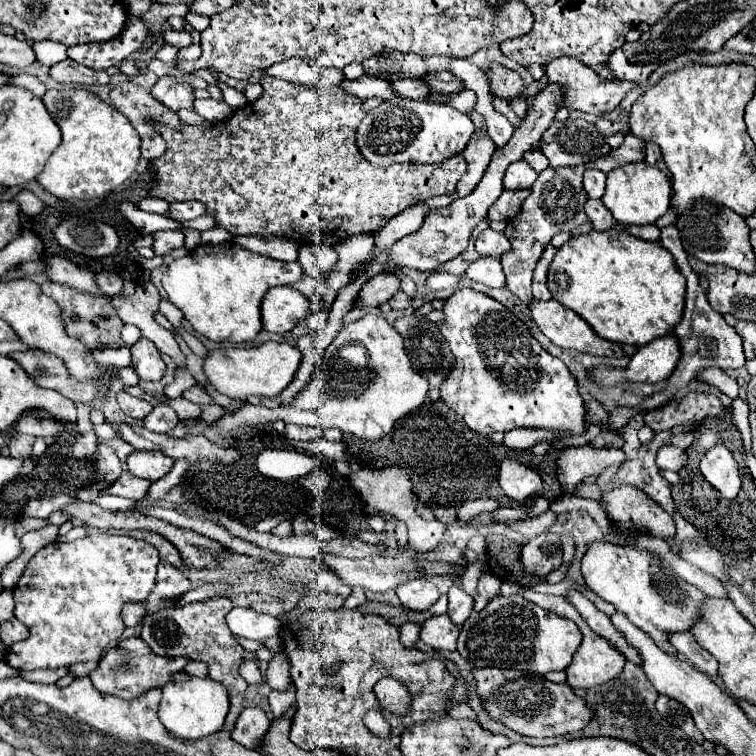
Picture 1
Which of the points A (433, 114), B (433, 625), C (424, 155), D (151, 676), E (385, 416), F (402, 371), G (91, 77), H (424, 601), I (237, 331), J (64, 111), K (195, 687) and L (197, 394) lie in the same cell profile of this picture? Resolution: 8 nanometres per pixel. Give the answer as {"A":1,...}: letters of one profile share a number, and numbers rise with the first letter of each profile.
{"A":1,"B":2,"C":1,"D":3,"E":4,"F":4,"G":5,"H":6,"I":7,"J":8,"K":9,"L":10}

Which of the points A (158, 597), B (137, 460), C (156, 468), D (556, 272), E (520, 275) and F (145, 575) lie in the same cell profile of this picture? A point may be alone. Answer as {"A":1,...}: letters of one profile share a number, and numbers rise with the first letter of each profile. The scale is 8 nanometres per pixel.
{"A":1,"B":2,"C":2,"D":3,"E":4,"F":5}

